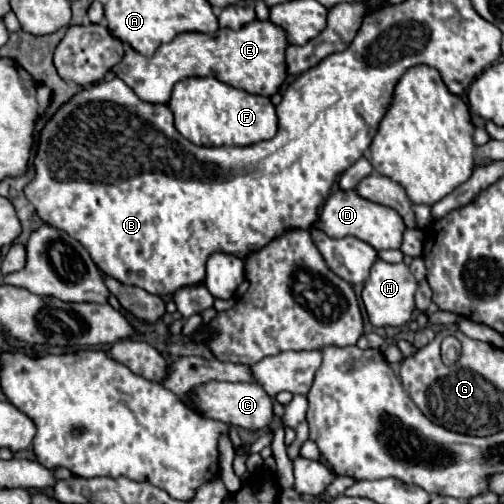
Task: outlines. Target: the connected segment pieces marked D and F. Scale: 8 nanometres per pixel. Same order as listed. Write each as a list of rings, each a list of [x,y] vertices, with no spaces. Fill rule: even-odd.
[[[338,190],[334,192],[322,208],[322,214],[318,222],[314,224],[316,228],[324,230],[330,238],[344,238],[344,236],[356,236],[376,250],[390,250],[390,248],[400,248],[402,244],[402,234],[406,230],[402,216],[388,206],[374,204],[370,200],[364,200],[356,194],[356,190]]]
[[[212,76],[180,80],[174,86],[168,106],[174,114],[176,130],[198,146],[250,146],[274,138],[278,130],[278,118],[270,98],[252,96]]]

